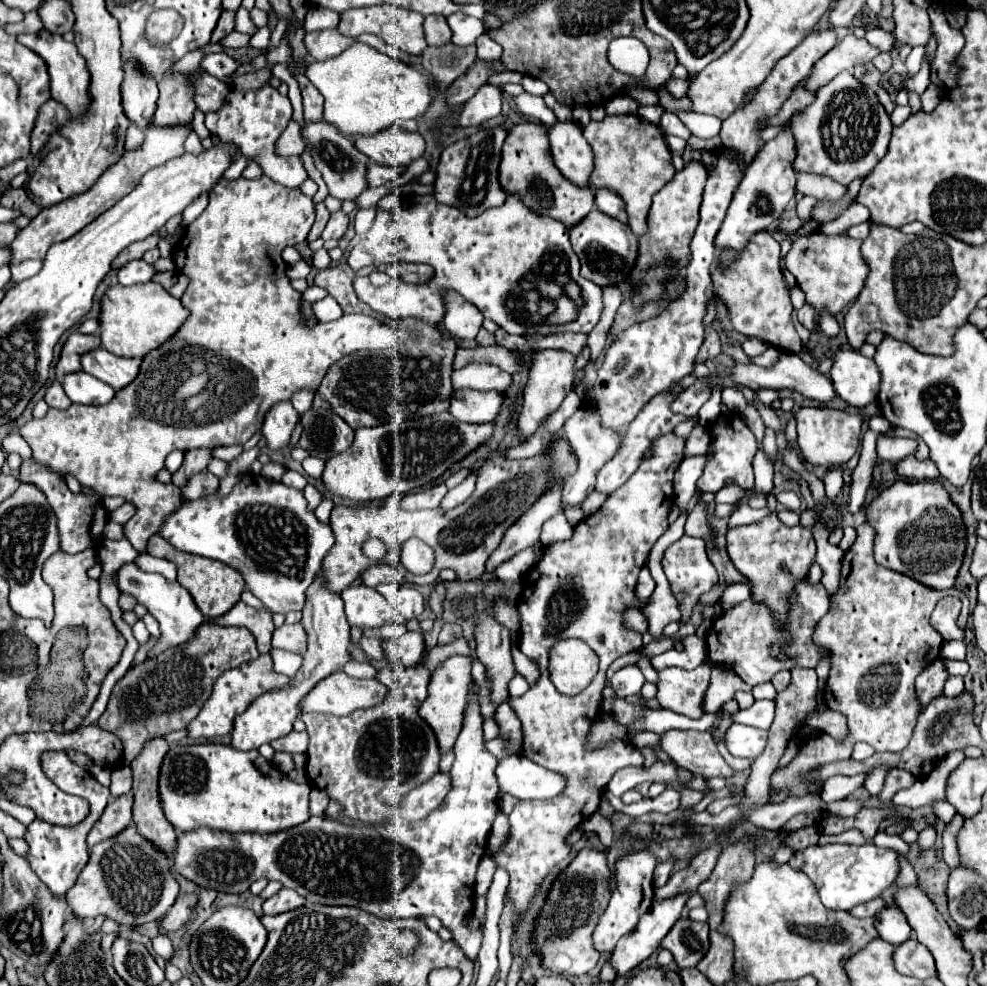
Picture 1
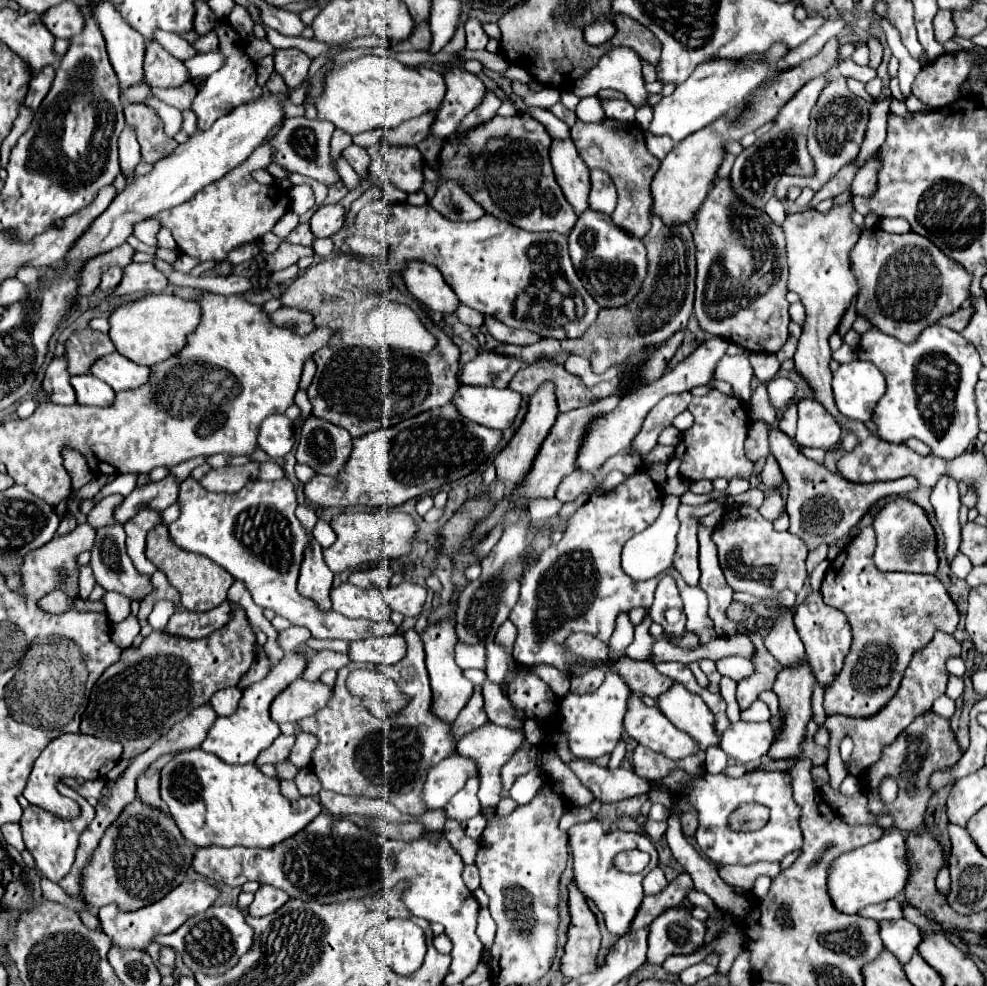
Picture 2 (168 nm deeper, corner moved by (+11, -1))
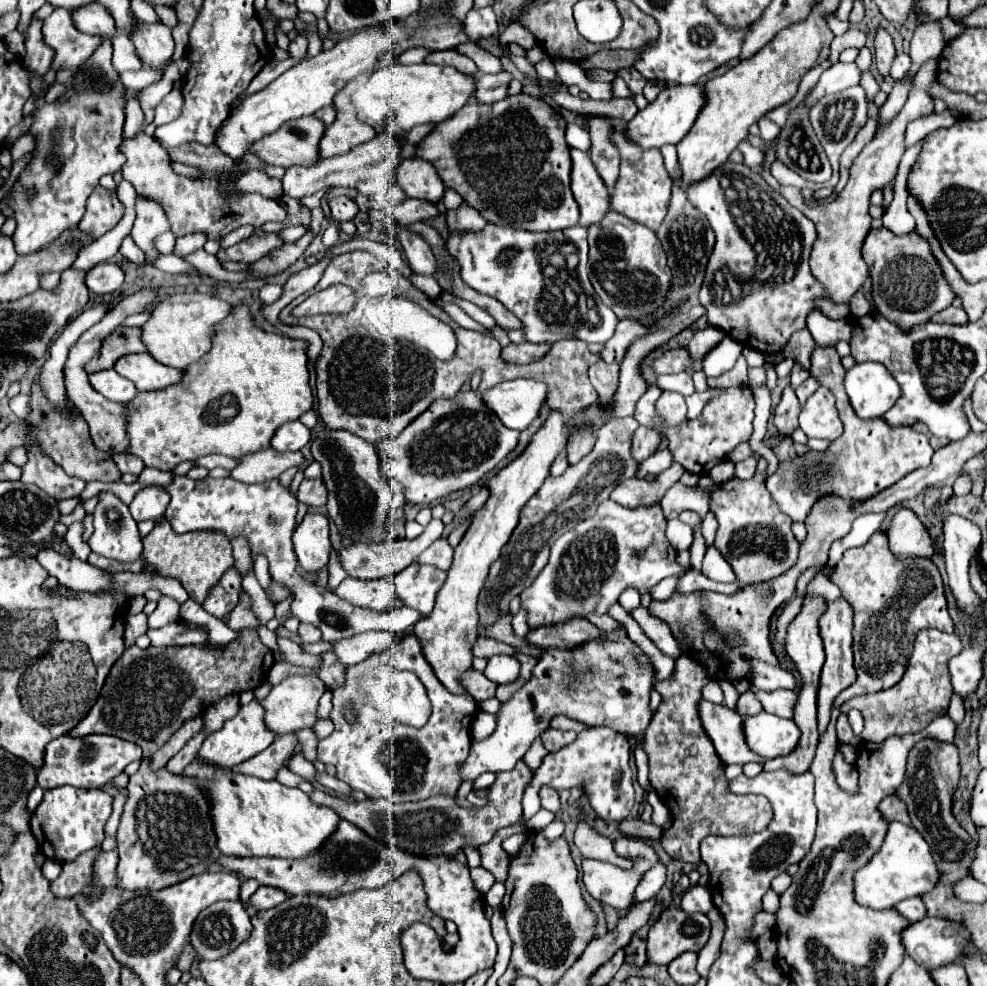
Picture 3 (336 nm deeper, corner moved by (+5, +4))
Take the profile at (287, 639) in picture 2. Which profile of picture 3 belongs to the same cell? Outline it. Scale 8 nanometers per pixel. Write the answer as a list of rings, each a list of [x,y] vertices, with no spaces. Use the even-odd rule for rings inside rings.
[[[300,624],[298,634],[300,634],[300,638],[304,642],[318,642],[318,640],[322,640],[322,632],[316,626],[312,626],[312,624]]]

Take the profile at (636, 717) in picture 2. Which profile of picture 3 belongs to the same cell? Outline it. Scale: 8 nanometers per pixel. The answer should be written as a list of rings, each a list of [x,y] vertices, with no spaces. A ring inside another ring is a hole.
[[[624,624],[618,630],[600,630],[600,638],[584,642],[574,650],[546,648],[532,668],[532,678],[510,700],[500,704],[494,734],[470,746],[470,756],[462,764],[462,780],[474,780],[482,772],[514,768],[530,744],[550,728],[550,720],[556,716],[580,720],[588,726],[606,726],[626,736],[644,732],[652,720],[648,702],[654,676],[656,668],[650,656],[628,638]]]

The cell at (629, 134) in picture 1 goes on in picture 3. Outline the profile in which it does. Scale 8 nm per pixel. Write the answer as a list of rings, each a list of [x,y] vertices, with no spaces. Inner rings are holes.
[[[614,132],[612,138],[614,138],[614,144],[618,144],[618,150],[622,156],[620,176],[612,192],[612,210],[628,216],[634,222],[648,226],[650,230],[658,230],[658,226],[662,224],[668,212],[670,188],[672,188],[670,176],[666,174],[666,168],[662,162],[662,154],[660,150],[638,150],[636,146],[630,146],[630,142],[626,142],[622,132]]]

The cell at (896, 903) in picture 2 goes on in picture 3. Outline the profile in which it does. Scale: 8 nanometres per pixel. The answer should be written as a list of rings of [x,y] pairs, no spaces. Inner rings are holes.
[[[908,898],[906,902],[900,902],[896,906],[898,912],[902,912],[910,922],[918,922],[926,916],[926,906],[922,902],[922,898]]]

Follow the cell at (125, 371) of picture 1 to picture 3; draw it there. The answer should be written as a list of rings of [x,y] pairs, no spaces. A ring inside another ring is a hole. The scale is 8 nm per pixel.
[[[148,352],[144,354],[130,354],[126,358],[120,358],[114,366],[114,370],[126,378],[130,378],[140,392],[144,390],[164,390],[172,384],[182,382],[182,370],[164,366],[150,358]]]

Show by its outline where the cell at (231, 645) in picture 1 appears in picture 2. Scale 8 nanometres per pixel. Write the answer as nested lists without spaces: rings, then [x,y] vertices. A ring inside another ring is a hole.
[[[242,613],[230,625],[204,639],[184,639],[166,631],[152,631],[140,647],[124,649],[120,661],[108,667],[96,681],[80,731],[122,743],[124,759],[146,751],[174,723],[182,721],[186,713],[208,703],[218,689],[236,687],[254,661],[254,643],[256,635]]]

